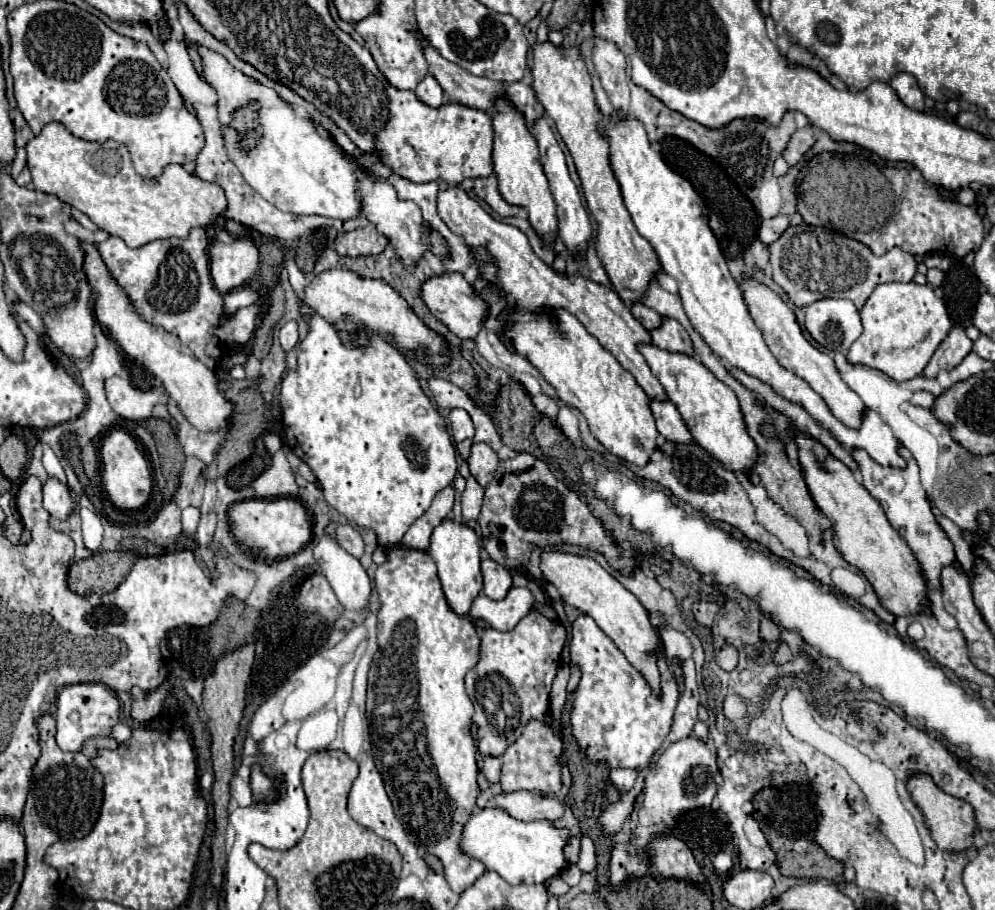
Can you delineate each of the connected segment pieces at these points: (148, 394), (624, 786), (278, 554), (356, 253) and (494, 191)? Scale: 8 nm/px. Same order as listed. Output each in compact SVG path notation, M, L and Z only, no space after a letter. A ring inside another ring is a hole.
M112 377L104 385L112 409L120 417L134 419L134 421L150 417L152 415L152 407L156 403L166 403L168 401L168 395L162 393L159 386L157 384L148 391L140 391L126 377Z
M612 769L610 771L610 781L614 783L614 787L618 787L622 793L630 791L634 781L638 777L636 769Z
M294 497L280 499L246 499L230 507L228 511L232 521L232 533L238 543L246 545L256 557L266 561L290 557L298 553L312 537L310 531L310 515L302 501Z
M372 223L366 227L340 233L334 241L336 253L338 255L348 255L348 257L360 257L360 255L378 255L386 249L388 237L380 235Z
M494 175L484 177L484 179L476 179L474 191L476 191L478 197L484 199L498 215L510 217L510 215L516 213L516 207L508 205L508 203L502 199L502 195L498 193L498 183L496 183L496 177L494 177Z

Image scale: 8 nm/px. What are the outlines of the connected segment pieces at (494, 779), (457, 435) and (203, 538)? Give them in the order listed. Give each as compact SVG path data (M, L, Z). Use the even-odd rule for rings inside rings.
M484 757L484 765L482 765L482 773L486 775L486 779L490 783L498 783L500 779L500 767L502 767L502 761L500 757Z
M464 409L450 411L450 429L452 429L452 437L456 443L474 437L474 425Z
M204 513L200 517L200 525L196 531L196 541L198 543L210 543L212 541L212 533L216 529L216 513Z

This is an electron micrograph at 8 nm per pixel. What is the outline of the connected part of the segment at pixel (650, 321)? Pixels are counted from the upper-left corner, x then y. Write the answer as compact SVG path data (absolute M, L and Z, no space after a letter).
M632 303L632 305L630 305L630 311L632 311L632 315L634 315L648 331L660 325L660 315L658 315L656 311L652 311L650 307L642 305L642 303Z

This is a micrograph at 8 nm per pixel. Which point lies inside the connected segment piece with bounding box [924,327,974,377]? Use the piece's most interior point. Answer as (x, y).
(956, 346)

